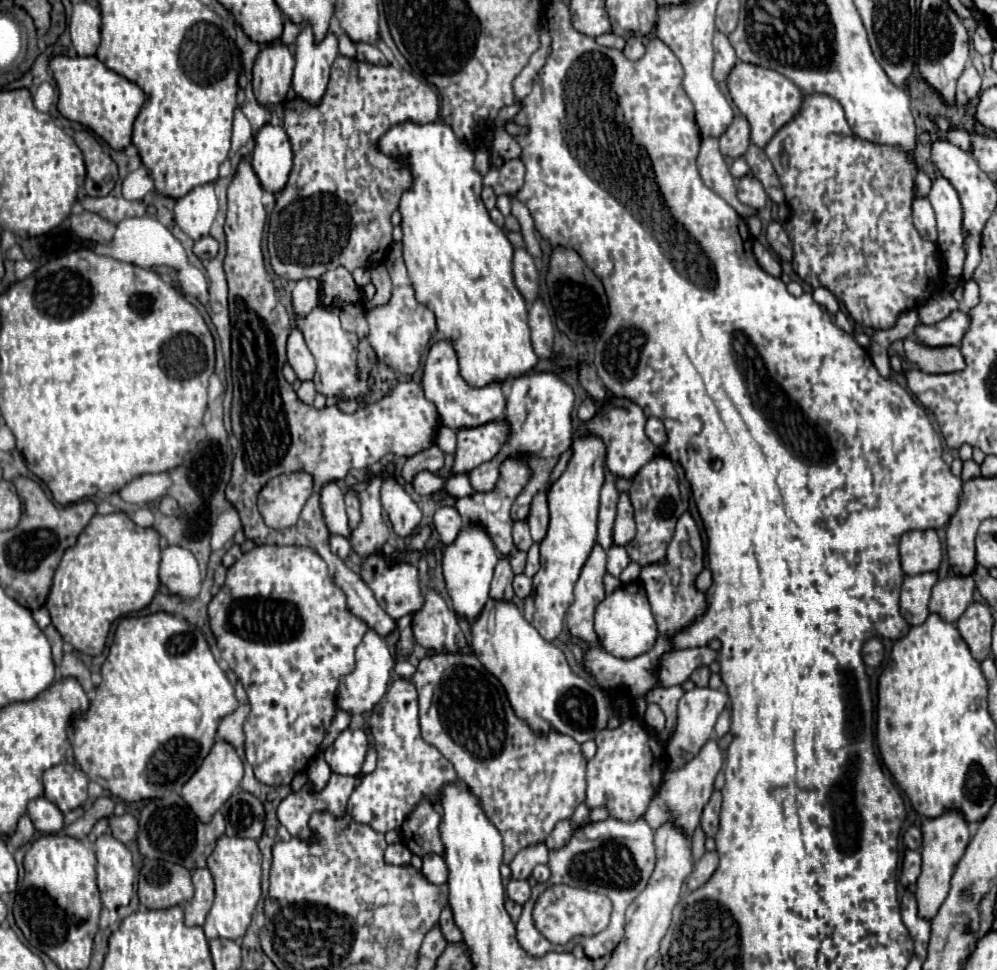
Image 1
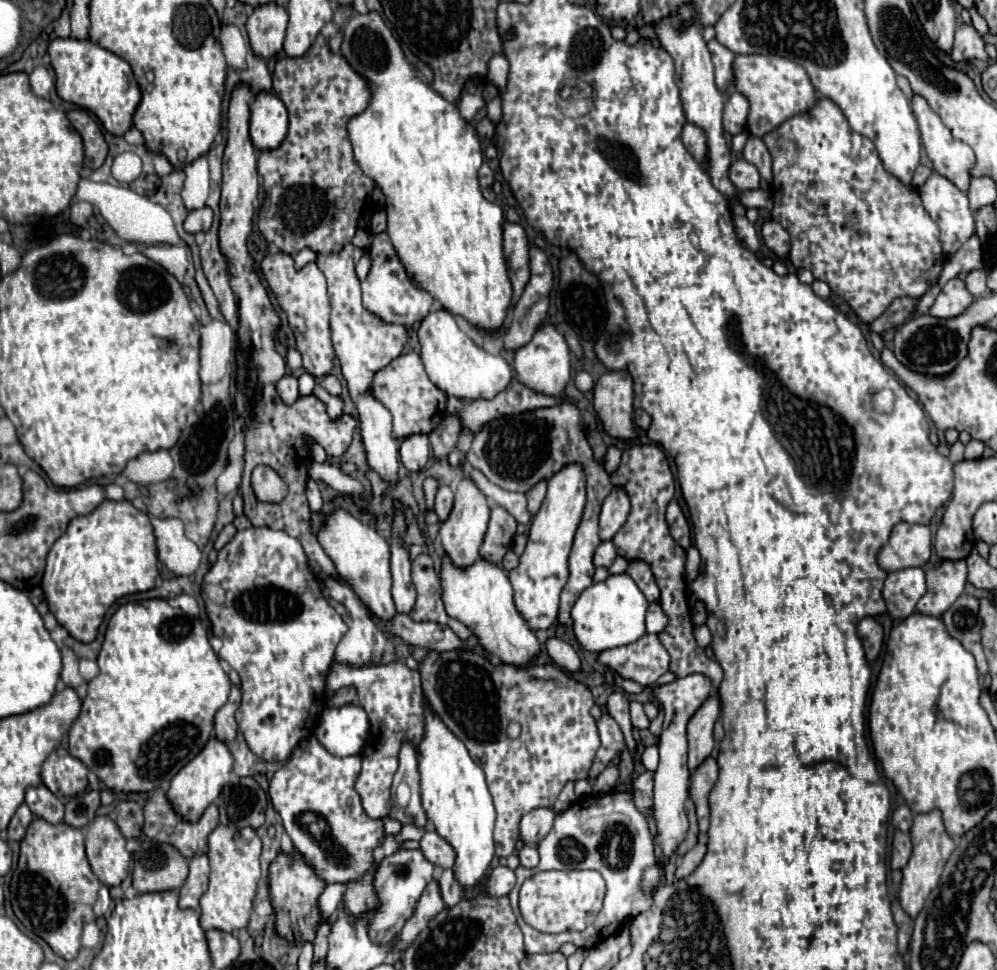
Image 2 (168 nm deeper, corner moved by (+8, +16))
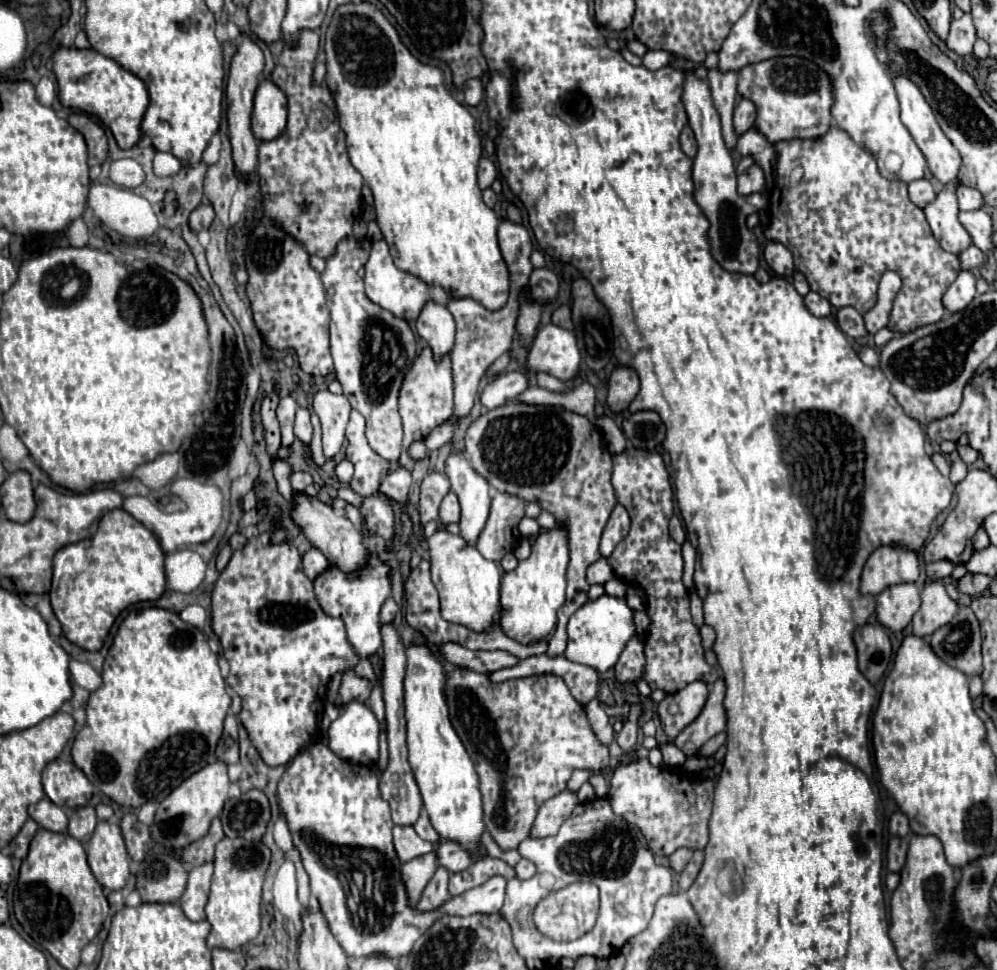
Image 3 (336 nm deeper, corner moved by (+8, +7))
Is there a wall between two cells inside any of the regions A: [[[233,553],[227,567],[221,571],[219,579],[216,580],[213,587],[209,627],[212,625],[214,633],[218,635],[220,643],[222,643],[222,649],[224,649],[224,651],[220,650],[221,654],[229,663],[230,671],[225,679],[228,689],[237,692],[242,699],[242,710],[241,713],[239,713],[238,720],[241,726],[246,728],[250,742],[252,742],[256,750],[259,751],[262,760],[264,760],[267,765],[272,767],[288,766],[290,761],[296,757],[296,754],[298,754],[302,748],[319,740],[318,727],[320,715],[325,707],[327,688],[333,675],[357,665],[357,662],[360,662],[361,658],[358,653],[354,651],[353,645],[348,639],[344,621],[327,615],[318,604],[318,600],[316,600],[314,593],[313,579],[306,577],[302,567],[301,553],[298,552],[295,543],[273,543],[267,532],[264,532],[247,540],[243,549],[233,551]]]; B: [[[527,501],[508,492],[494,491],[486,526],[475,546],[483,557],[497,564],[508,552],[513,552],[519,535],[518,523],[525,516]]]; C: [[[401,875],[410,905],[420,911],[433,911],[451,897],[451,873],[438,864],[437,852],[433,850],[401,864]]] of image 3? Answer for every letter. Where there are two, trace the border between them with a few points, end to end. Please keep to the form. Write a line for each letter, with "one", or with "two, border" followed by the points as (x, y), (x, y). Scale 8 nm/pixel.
A: one
B: one
C: two, border (439, 865), (423, 887), (416, 905)

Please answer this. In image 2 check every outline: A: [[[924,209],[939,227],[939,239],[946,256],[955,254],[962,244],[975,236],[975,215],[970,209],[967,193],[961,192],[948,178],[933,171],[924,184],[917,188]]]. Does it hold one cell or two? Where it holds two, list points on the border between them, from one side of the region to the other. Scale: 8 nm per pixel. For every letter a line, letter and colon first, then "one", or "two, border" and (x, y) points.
A: one

